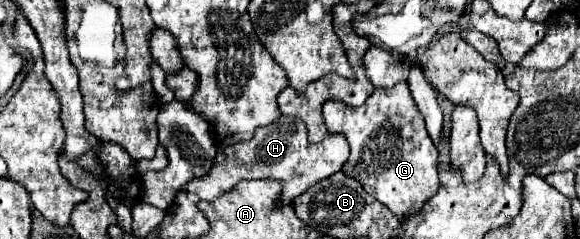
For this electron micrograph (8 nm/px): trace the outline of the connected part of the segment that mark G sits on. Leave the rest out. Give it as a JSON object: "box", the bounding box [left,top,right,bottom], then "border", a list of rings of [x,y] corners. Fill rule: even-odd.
{"box":[323,82,437,216],"border":[[[407,82],[391,88],[377,88],[363,106],[349,108],[343,102],[327,100],[323,104],[323,118],[329,134],[341,134],[349,142],[351,154],[357,160],[349,160],[343,166],[347,176],[355,176],[357,182],[385,204],[395,216],[405,212],[417,212],[425,200],[437,192],[437,148],[425,128],[425,118],[413,102]]]}

